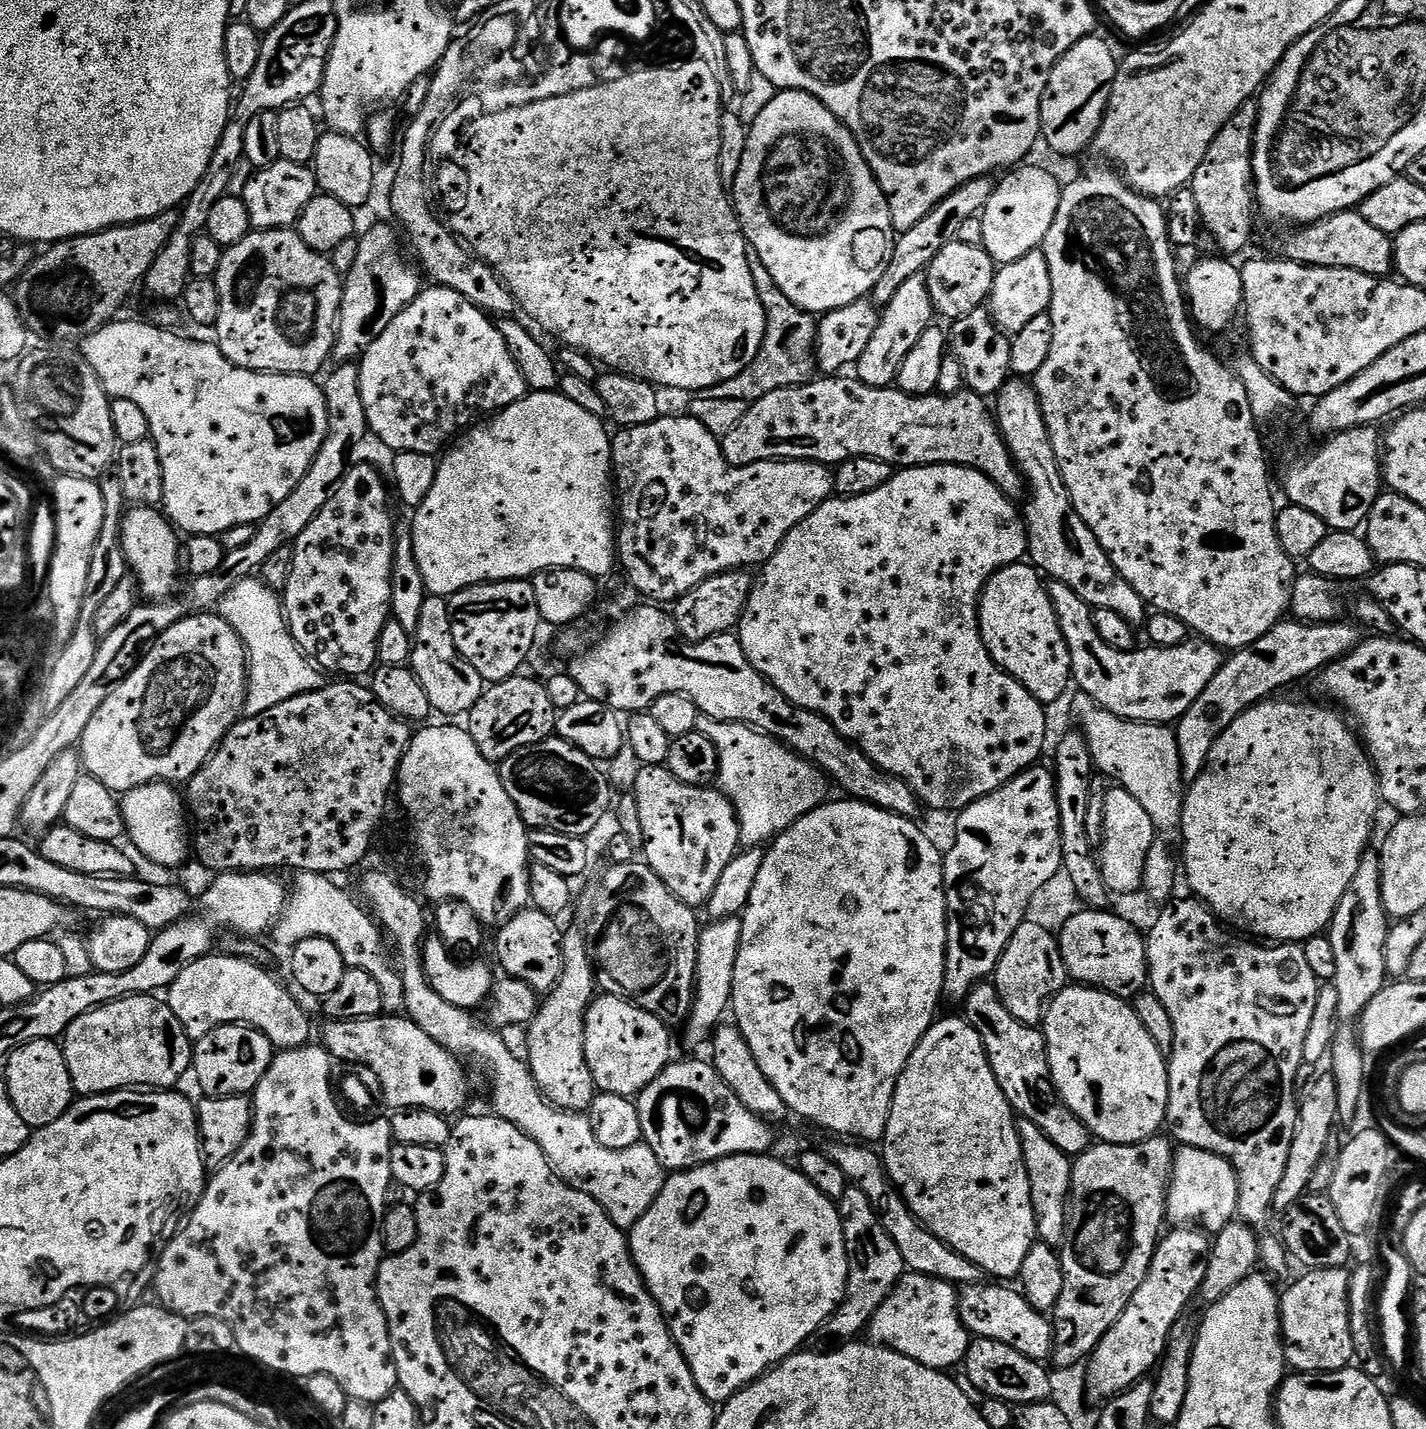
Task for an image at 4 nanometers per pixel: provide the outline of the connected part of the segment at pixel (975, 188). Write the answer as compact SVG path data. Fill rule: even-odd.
M980 176L976 180L963 184L958 190L954 190L942 202L922 218L922 222L914 222L910 230L899 233L894 246L894 254L890 258L890 266L886 266L886 274L878 278L878 282L872 287L870 299L877 308L883 310L887 308L890 298L898 294L898 290L910 278L927 273L930 262L938 258L938 254L945 246L950 246L950 242L956 239L958 230L970 218L980 216L983 213L986 202L990 202L994 180L992 176Z

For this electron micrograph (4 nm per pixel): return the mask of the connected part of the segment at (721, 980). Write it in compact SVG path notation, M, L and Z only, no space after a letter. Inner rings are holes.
M725 916L722 920L713 920L701 927L696 963L696 991L692 993L692 1010L688 1014L686 1027L683 1029L686 1043L700 1044L703 1040L705 1043L717 1025L725 1019L732 1002L734 962L738 958L741 938L742 919L740 916Z

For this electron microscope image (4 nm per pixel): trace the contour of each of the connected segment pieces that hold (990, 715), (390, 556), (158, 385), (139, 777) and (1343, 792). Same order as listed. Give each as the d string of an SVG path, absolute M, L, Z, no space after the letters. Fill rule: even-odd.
M926 464L922 468L905 468L893 474L886 482L886 486L878 486L878 490L870 490L870 494L829 498L822 506L818 506L818 510L814 510L814 514L810 514L801 524L794 526L794 530L790 530L786 534L786 538L778 546L776 553L770 559L764 561L759 569L759 572L761 571L760 576L758 572L755 577L752 593L748 595L744 614L740 617L738 625L738 639L742 650L748 661L764 675L765 680L770 681L791 704L797 704L800 708L817 712L818 715L827 718L845 738L852 741L860 751L866 753L873 764L878 765L888 775L897 776L899 780L906 782L906 786L910 786L910 790L916 795L921 805L928 807L929 804L930 807L937 808L940 812L953 811L952 813L955 813L957 810L963 810L976 800L998 790L1003 784L1010 782L1021 772L1025 772L1027 768L1033 767L1039 761L1036 759L1039 758L1040 751L1044 748L1044 739L1048 736L1048 716L1044 713L1047 712L1045 705L1039 704L1013 676L1009 676L1004 669L994 663L991 654L986 650L984 639L980 633L980 596L984 592L985 584L995 572L1001 572L1002 569L1011 564L1021 563L1028 550L1028 530L1024 527L1024 521L1018 508L1015 508L1012 504L1015 503L1001 492L1000 487L990 477L983 476L981 472L973 468L963 468L957 464Z
M368 464L349 467L344 481L326 506L322 506L318 518L302 530L292 548L294 570L290 570L290 582L286 582L282 593L288 629L294 642L317 668L328 674L337 672L340 678L364 678L377 667L378 638L392 615L390 574L394 566L397 521L392 520L392 508L388 505L390 488L386 480L385 484L379 470Z
M124 320L107 324L94 334L85 336L82 341L82 355L86 362L98 374L100 385L108 392L112 400L129 400L146 414L146 422L150 422L148 435L158 446L158 458L162 458L162 478L164 479L163 511L169 521L181 533L193 536L219 536L239 524L259 525L260 521L292 493L294 486L302 482L306 470L314 462L318 450L328 433L328 415L326 414L326 398L324 389L319 383L315 384L312 376L294 376L274 372L251 372L245 368L234 366L221 354L215 343L203 344L200 340L183 340L179 331L160 328L157 324L140 320Z
M189 614L185 616L183 620L174 622L174 626L170 626L170 630L163 632L157 640L152 641L147 651L139 657L135 670L112 691L110 698L106 698L106 702L102 702L102 706L98 706L98 714L94 714L94 718L90 718L90 726L86 726L86 734L82 734L78 745L83 771L87 775L98 778L98 782L102 782L102 786L106 786L117 794L157 782L167 782L173 786L183 785L191 780L194 774L198 774L200 767L220 747L228 731L236 724L237 720L241 719L244 693L247 687L248 652L244 649L242 638L238 638L234 626L230 626L230 622L226 622L219 614Z
M1269 698L1252 708L1247 708L1222 733L1218 742L1214 742L1214 750L1210 750L1210 758L1202 774L1198 779L1191 781L1184 797L1184 809L1180 819L1179 835L1184 836L1182 876L1183 879L1184 876L1188 879L1188 884L1192 887L1191 895L1200 903L1207 904L1212 915L1225 925L1233 929L1241 928L1236 930L1252 938L1263 938L1268 942L1305 942L1304 940L1318 935L1320 931L1321 935L1331 925L1334 910L1338 902L1342 902L1346 886L1350 886L1350 881L1354 879L1358 862L1365 852L1369 851L1368 839L1372 836L1372 819L1375 818L1376 811L1382 808L1380 781L1376 778L1376 768L1368 759L1361 737L1335 707L1323 708L1320 704L1299 704L1296 700L1276 699L1280 698Z

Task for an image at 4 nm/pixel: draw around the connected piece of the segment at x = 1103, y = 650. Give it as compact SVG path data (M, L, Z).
M1049 579L1050 602L1056 611L1058 626L1070 650L1072 678L1075 687L1086 693L1097 706L1129 722L1171 725L1198 702L1198 694L1210 686L1210 678L1218 674L1226 659L1225 653L1209 640L1189 638L1178 646L1137 647L1131 652L1106 646L1092 624L1094 609L1070 586Z

